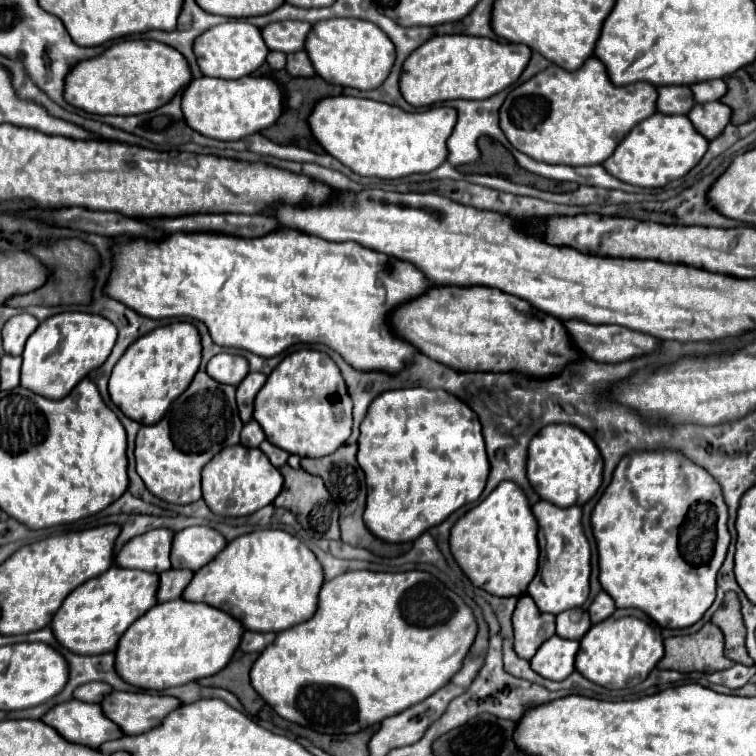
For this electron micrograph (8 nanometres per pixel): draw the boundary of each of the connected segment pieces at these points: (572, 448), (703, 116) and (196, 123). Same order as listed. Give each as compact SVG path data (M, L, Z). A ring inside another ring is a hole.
M549 424L537 432L529 444L527 478L533 490L555 506L583 506L599 490L603 482L603 458L597 444L579 428L569 424Z
M723 102L695 104L687 116L699 134L703 134L707 140L713 140L731 122L731 108Z
M203 76L185 88L181 108L189 126L199 134L217 140L243 140L277 122L283 112L283 94L271 78L245 76L241 80L221 80Z

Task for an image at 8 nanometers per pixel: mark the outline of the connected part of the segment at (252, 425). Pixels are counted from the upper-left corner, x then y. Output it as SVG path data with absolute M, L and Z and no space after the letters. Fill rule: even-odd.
M251 420L243 426L243 432L241 432L241 444L243 446L257 448L263 440L265 440L265 432L261 430L261 426L255 420Z

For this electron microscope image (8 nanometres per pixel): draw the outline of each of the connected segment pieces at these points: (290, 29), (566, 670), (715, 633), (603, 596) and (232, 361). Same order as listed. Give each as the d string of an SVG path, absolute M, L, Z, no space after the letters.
M285 20L285 22L273 22L269 26L265 26L261 32L265 36L265 44L271 50L279 50L279 52L297 52L297 50L305 50L305 38L311 30L309 22L293 22L293 20Z
M553 636L531 658L531 666L543 678L565 680L575 670L577 650L579 650L577 640L567 640L567 638L561 638L561 636Z
M707 622L699 632L689 636L673 636L665 640L665 656L657 664L661 670L677 672L717 672L731 668L733 662L723 654L721 630Z
M601 592L601 594L593 600L593 604L591 604L591 608L589 608L589 614L591 614L591 622L593 622L593 624L603 622L603 620L609 618L613 612L615 612L615 602L613 602L613 598L611 598L607 592Z
M223 352L223 354L217 354L209 360L207 374L211 378L215 378L217 382L237 386L249 374L249 364L243 356Z

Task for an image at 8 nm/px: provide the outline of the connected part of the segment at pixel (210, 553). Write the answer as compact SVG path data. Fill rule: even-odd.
M191 526L175 534L171 564L173 568L189 568L197 572L201 566L209 564L225 546L227 540L215 528Z

